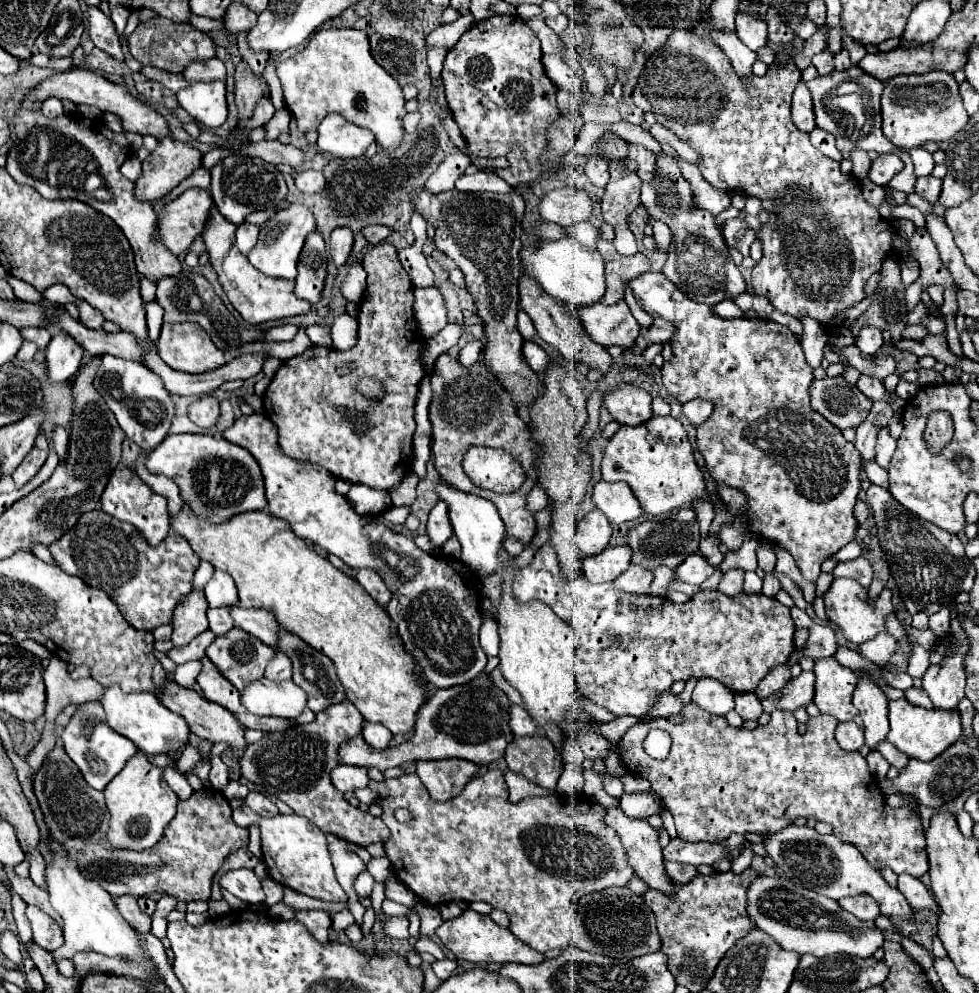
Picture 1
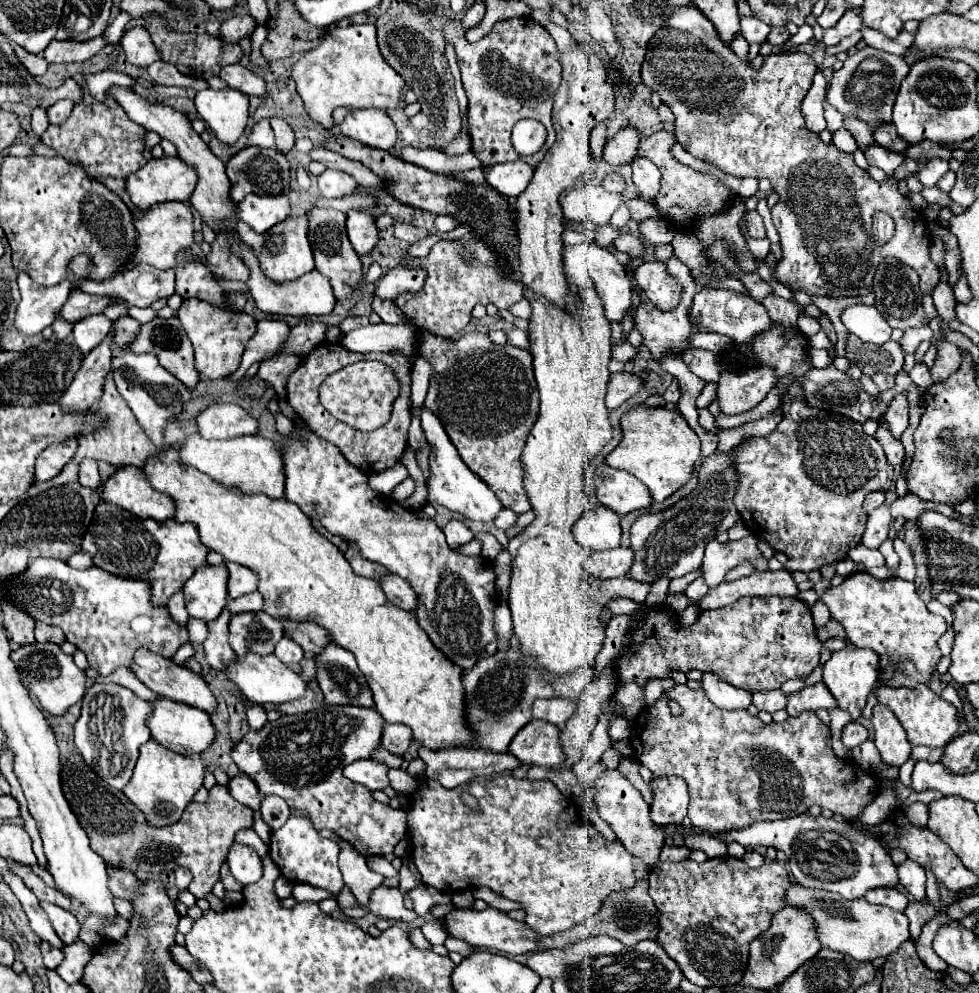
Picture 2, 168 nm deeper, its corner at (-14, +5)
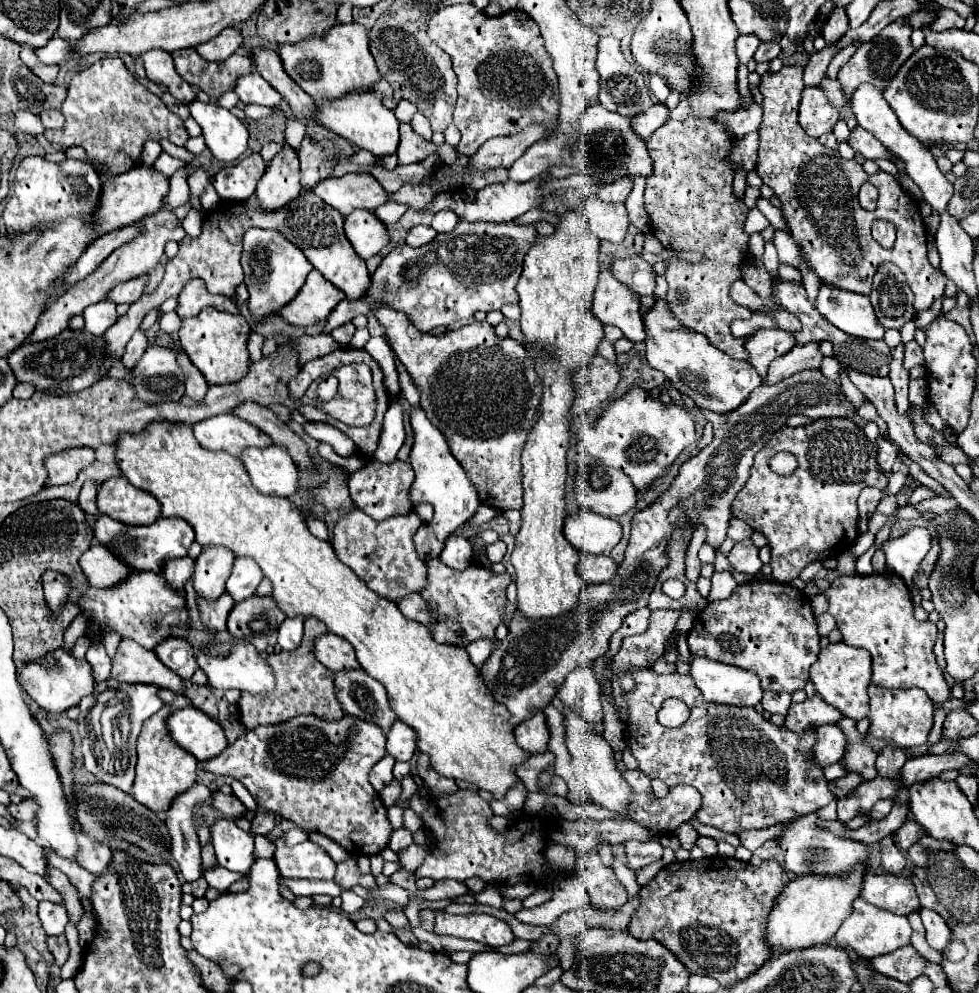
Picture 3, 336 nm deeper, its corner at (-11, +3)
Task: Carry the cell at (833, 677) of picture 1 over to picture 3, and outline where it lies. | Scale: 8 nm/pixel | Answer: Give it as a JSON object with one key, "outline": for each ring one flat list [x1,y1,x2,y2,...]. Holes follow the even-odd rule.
{"outline":[[829,643,819,651,819,659,811,667,811,681,815,685,817,695,837,707,845,717,855,721,867,717,867,687,871,683,871,655,865,649,839,643]]}

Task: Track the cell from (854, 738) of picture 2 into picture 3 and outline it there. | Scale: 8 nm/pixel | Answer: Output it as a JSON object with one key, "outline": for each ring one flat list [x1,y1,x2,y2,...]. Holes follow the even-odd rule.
{"outline":[[837,725,817,727,817,741,813,745,813,763,819,767,841,761,845,753,845,737]]}

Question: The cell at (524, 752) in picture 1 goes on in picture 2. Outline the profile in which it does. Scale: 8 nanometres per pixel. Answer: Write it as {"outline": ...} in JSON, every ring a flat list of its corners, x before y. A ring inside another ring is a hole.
{"outline":[[530,721,524,729,520,729,508,751,524,765,542,765,546,769,558,769,566,761,566,755,560,745,560,729,544,721]]}

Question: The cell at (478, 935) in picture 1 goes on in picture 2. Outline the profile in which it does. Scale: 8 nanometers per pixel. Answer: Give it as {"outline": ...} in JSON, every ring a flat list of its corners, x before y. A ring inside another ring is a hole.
{"outline":[[452,909,444,917,446,929,452,937,466,941,472,947,480,949,494,949,494,951,504,951,510,955,524,955,524,953,538,953,544,951,544,945,540,943,540,935,536,935,526,923,518,923,510,919,506,913,498,909,484,909,484,911,474,911,474,909]]}

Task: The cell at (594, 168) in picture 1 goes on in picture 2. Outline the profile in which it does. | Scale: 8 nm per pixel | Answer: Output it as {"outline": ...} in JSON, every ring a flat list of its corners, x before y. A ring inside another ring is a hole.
{"outline":[[612,171,612,173,608,173,608,175,604,177,602,187,608,189,608,191,618,191,618,193,622,193,622,191,624,191,624,179,622,179,616,171]]}

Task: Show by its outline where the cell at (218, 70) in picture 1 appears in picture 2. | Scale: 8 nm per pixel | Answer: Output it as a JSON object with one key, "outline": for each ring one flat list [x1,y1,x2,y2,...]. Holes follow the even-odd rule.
{"outline":[[240,63,226,65,218,77,224,79,232,89,240,89,244,95,262,95,266,91,266,83]]}

